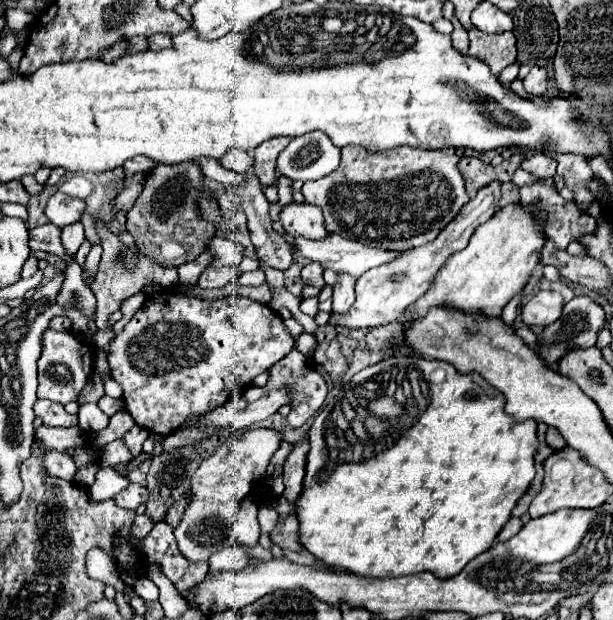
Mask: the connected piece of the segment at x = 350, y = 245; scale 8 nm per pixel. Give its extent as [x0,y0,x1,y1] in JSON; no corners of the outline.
[292,233,396,277]

